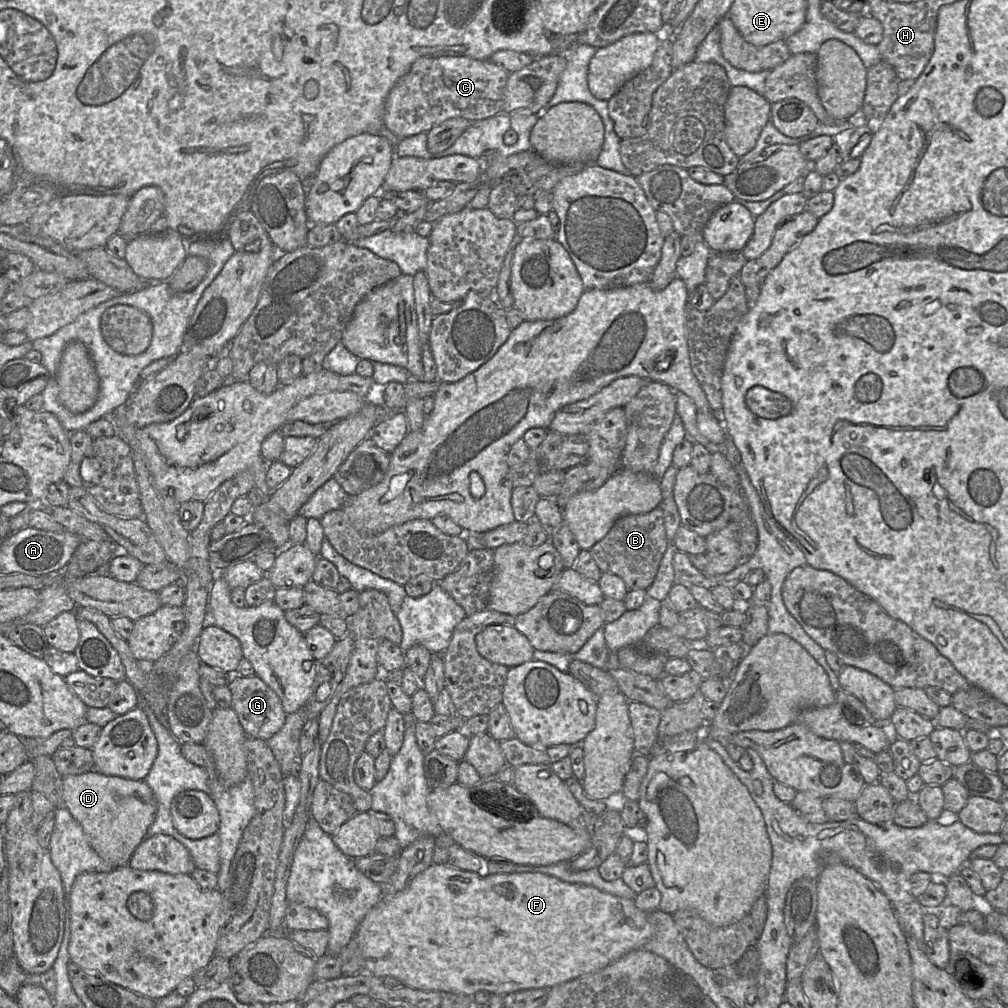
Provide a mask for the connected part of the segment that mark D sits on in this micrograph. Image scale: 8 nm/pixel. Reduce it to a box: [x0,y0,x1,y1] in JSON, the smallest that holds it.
[62,770,158,868]

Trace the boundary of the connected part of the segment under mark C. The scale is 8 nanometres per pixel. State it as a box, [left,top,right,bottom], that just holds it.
[384,56,509,139]

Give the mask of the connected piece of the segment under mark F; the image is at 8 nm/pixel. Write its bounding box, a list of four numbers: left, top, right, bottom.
[354,863,655,997]

